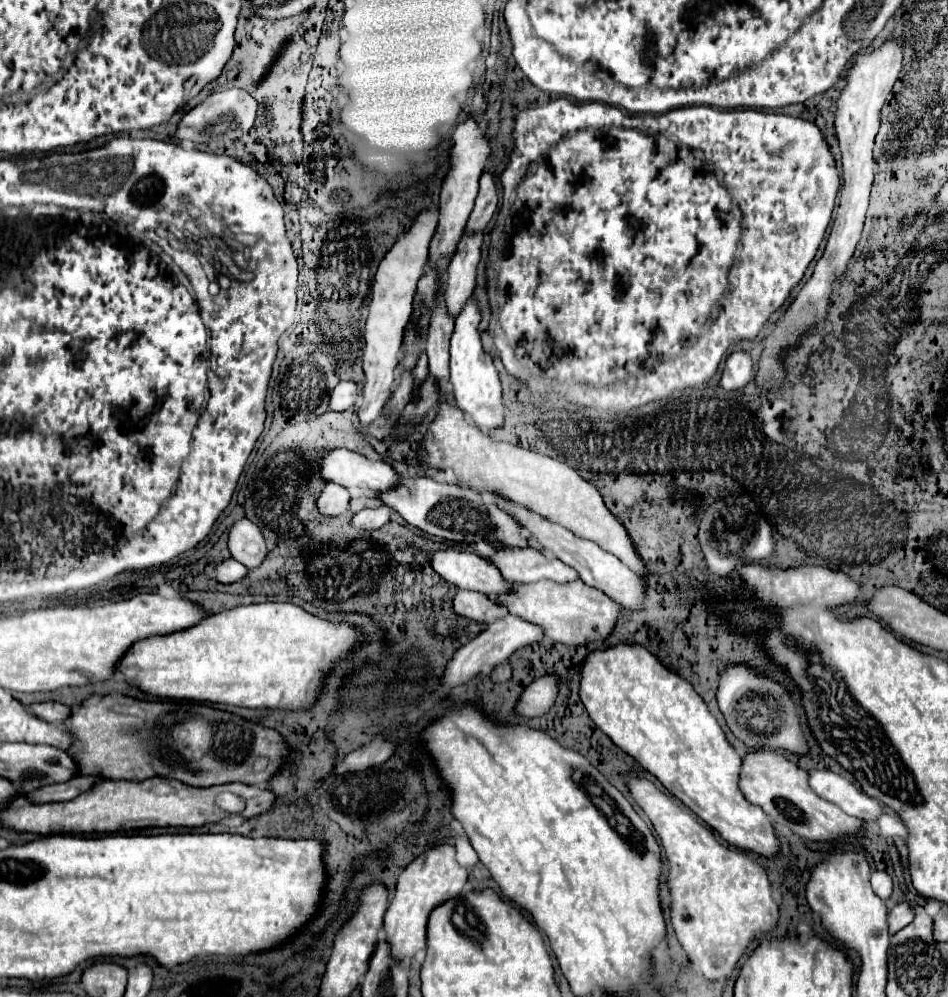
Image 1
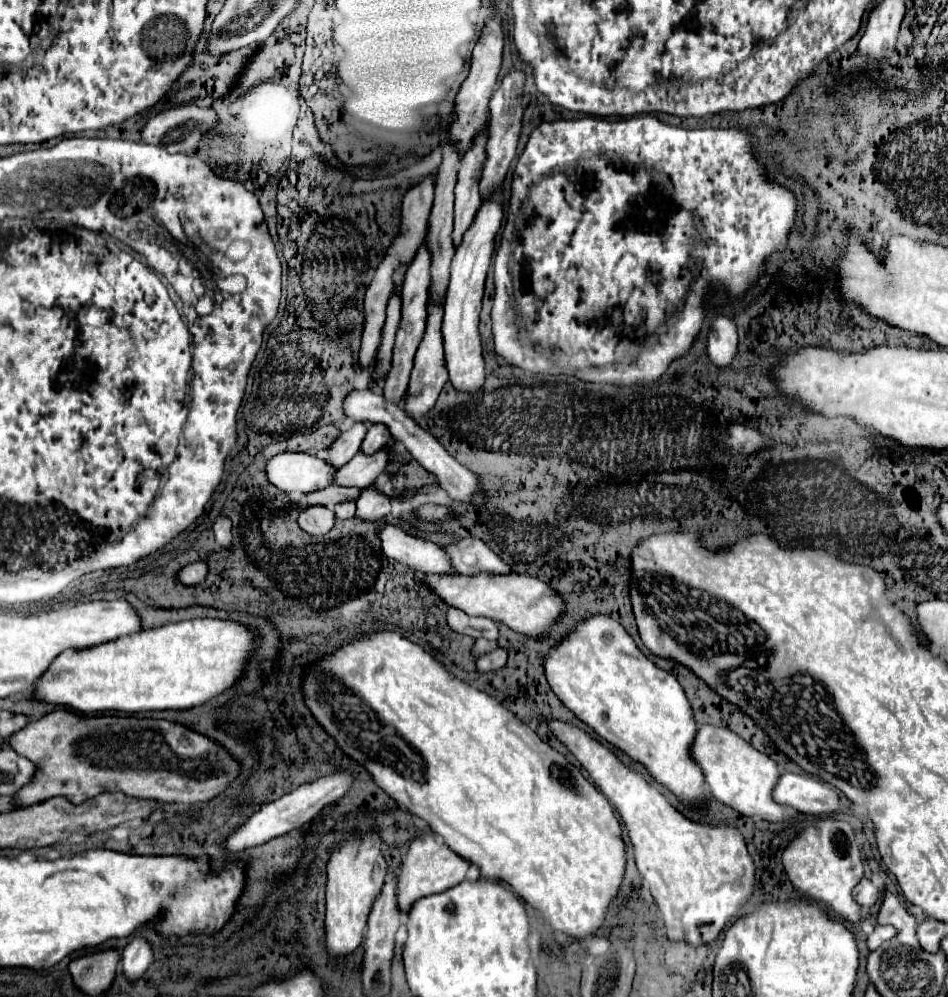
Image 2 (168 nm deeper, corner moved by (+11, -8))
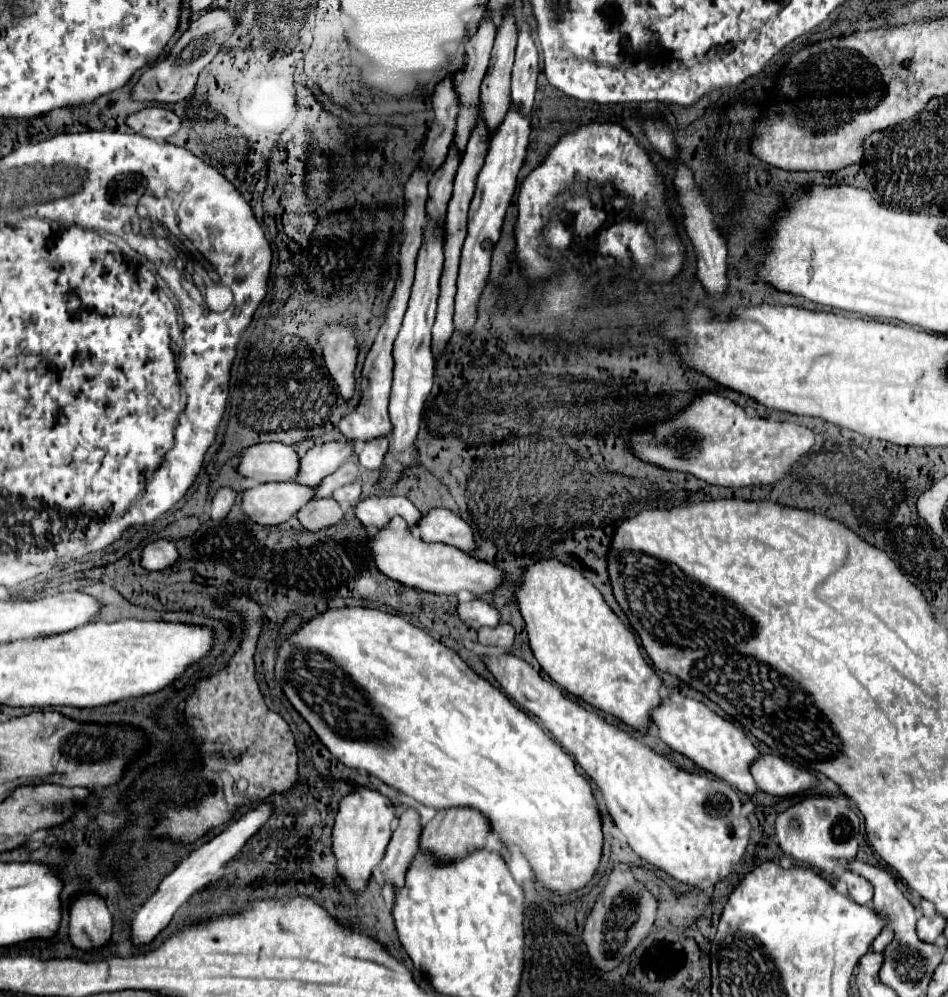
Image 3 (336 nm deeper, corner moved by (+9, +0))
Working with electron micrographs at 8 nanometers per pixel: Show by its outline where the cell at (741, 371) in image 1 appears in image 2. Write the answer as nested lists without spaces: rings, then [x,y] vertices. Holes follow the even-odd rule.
[[[717,315],[713,319],[707,353],[715,367],[729,367],[737,355],[737,329],[727,315]]]

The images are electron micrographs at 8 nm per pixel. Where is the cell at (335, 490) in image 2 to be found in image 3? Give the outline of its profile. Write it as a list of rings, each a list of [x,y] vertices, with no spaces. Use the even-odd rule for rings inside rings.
[[[293,481],[255,485],[243,493],[241,511],[259,525],[281,525],[313,499],[313,491]]]

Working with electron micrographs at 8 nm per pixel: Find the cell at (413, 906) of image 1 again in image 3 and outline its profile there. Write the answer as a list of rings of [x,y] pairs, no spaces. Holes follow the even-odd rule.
[[[449,807],[449,809],[437,811],[437,815],[423,827],[421,849],[431,851],[435,857],[443,861],[455,861],[475,849],[481,849],[489,833],[491,833],[489,819],[481,815],[481,811],[473,807]]]

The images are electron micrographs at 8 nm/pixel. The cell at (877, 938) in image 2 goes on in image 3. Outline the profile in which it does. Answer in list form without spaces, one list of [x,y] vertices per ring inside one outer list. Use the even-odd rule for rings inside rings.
[[[885,927],[885,931],[881,931],[881,935],[873,941],[873,951],[885,951],[885,947],[893,941],[893,929]]]

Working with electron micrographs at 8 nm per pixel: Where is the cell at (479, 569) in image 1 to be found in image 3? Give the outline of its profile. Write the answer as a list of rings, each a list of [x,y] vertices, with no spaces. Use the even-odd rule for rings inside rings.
[[[399,495],[367,497],[355,505],[353,513],[369,529],[385,527],[385,523],[389,523],[389,519],[399,515],[409,523],[409,529],[413,531],[413,523],[417,523],[417,519],[421,519],[421,513],[415,509],[415,505],[407,497],[399,497]]]

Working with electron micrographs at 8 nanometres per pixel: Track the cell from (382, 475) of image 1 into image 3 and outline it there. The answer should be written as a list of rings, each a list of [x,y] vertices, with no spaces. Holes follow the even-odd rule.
[[[257,443],[241,451],[235,467],[239,475],[257,483],[293,481],[297,475],[297,453],[285,443]]]

